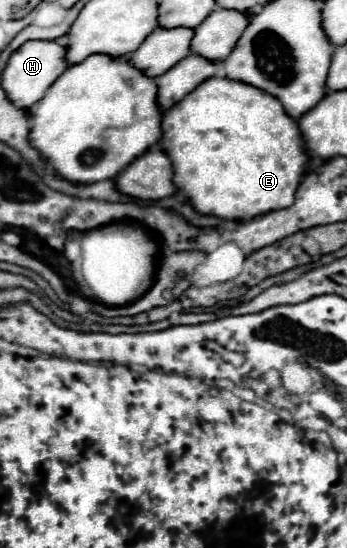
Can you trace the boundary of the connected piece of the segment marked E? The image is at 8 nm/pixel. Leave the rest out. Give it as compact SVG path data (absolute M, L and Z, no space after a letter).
M209 78L163 114L161 130L161 150L173 160L173 184L193 204L195 212L223 220L245 220L293 204L309 158L297 122L285 114L275 96L229 78Z

